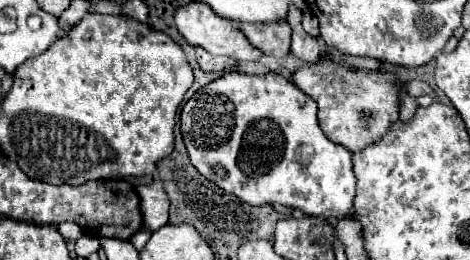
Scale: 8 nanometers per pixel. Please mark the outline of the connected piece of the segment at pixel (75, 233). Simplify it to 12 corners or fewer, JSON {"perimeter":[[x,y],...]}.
{"perimeter":[[63,222],[57,228],[66,241],[76,241],[83,229],[75,222]]}

